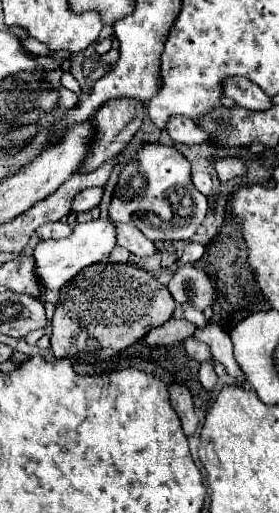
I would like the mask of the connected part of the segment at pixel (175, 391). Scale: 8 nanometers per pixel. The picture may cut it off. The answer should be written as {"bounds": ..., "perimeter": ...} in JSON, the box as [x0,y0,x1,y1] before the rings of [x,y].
{"bounds":[168,385,198,437],"perimeter":[[[170,385],[168,391],[170,391],[170,403],[172,403],[174,411],[178,413],[180,421],[182,421],[184,433],[188,437],[194,435],[196,427],[198,427],[198,417],[194,413],[194,401],[192,401],[190,391],[186,387],[182,387],[182,385]]]}

